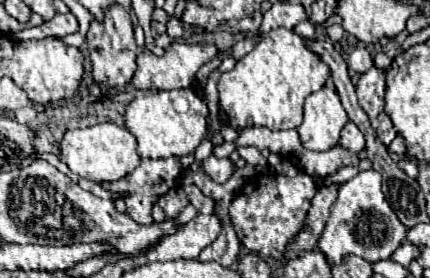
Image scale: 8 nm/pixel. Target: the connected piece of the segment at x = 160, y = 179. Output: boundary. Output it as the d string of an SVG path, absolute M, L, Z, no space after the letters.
M141 158L141 166L135 168L129 176L117 180L117 182L103 182L103 188L109 192L129 192L125 198L127 202L127 214L139 222L139 224L151 224L151 206L159 200L159 194L165 194L171 186L177 186L183 174L183 166L179 164L179 158L165 158L165 160L151 160L151 158Z

